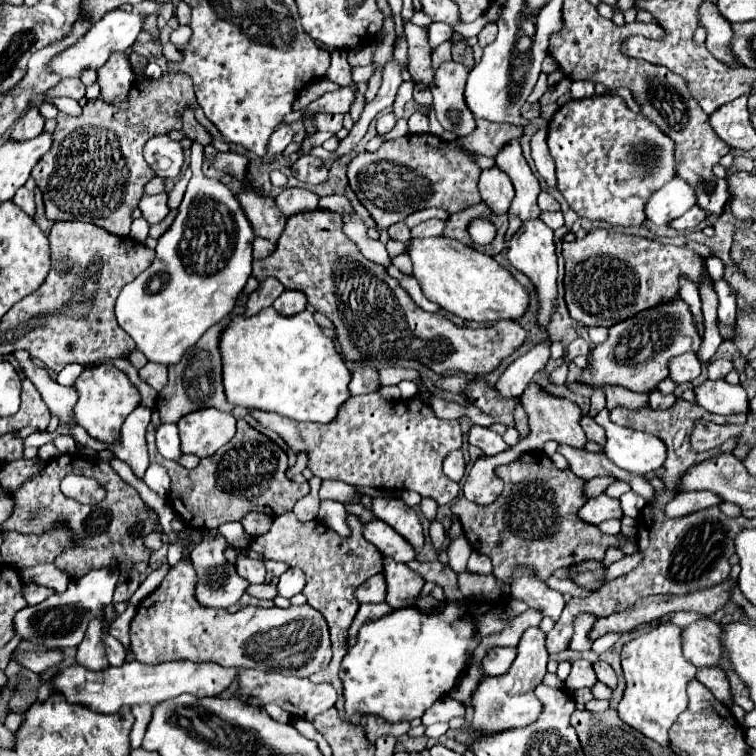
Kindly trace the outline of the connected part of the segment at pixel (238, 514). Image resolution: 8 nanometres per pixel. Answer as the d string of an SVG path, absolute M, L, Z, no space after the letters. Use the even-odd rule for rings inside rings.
M238 421L238 431L230 443L220 447L212 457L200 459L196 469L184 469L176 461L164 459L156 451L154 431L146 433L150 463L160 463L170 473L170 503L180 515L186 527L192 529L214 529L214 525L242 519L248 513L248 507L276 507L276 515L292 511L298 499L306 497L310 487L308 483L294 485L286 477L288 457L286 453L272 443L268 437L252 429L246 421Z

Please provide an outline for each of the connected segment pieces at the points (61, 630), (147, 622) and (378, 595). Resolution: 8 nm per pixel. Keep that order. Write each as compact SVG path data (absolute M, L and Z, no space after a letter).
M100 569L100 571L90 571L88 575L70 581L66 593L60 593L60 595L54 593L46 601L18 611L14 619L16 635L36 645L44 645L46 649L64 649L64 647L78 645L86 633L90 619L104 617L104 607L112 603L118 577L120 577L118 569Z
M191 560L180 561L166 573L164 581L138 605L130 623L134 657L146 665L166 661L214 661L224 667L250 667L276 671L286 677L310 677L328 667L332 659L328 623L308 607L242 607L238 613L200 607L194 597L198 577Z
M376 575L372 579L368 579L366 583L362 583L356 589L356 597L360 599L360 603L382 603L386 597L386 579L384 575Z

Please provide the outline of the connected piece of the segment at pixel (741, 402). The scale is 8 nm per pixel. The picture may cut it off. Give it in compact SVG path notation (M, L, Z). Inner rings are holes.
M724 379L704 381L696 391L696 401L710 413L736 415L748 411L748 395L742 385L730 385Z

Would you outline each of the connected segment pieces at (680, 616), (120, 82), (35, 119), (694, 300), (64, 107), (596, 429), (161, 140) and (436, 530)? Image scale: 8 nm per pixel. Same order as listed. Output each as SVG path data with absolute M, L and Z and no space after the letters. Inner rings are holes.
M680 611L680 613L676 613L670 621L672 621L674 625L678 625L678 627L686 627L686 625L698 621L698 619L704 619L704 615L696 615L696 613L692 613L692 611Z
M114 53L104 67L98 69L98 83L102 89L102 99L116 107L124 107L124 99L128 99L128 87L134 83L132 65L126 53Z
M38 107L28 109L16 123L14 129L10 133L12 141L26 141L26 139L34 139L42 133L44 127L44 117L38 113Z
M681 277L679 283L680 283L680 297L689 305L694 321L699 329L700 336L703 338L704 320L701 311L701 300L699 297L698 289L696 285L689 279L686 279L686 277Z
M47 98L46 102L56 105L59 111L72 116L78 116L82 112L82 107L80 107L78 101L71 98Z
M582 417L582 429L584 429L584 433L586 433L586 437L588 437L590 441L596 441L596 443L604 445L604 441L606 441L604 429L602 429L600 425L596 425L594 419L590 419L590 417Z
M168 135L148 139L144 145L144 159L156 171L156 175L164 179L178 177L186 163L182 145L178 141L172 141Z
M434 521L434 523L430 525L430 539L432 539L432 543L434 543L436 553L440 553L440 551L442 551L442 545L444 545L444 539L446 539L446 531L444 531L444 527L442 527L438 521Z

